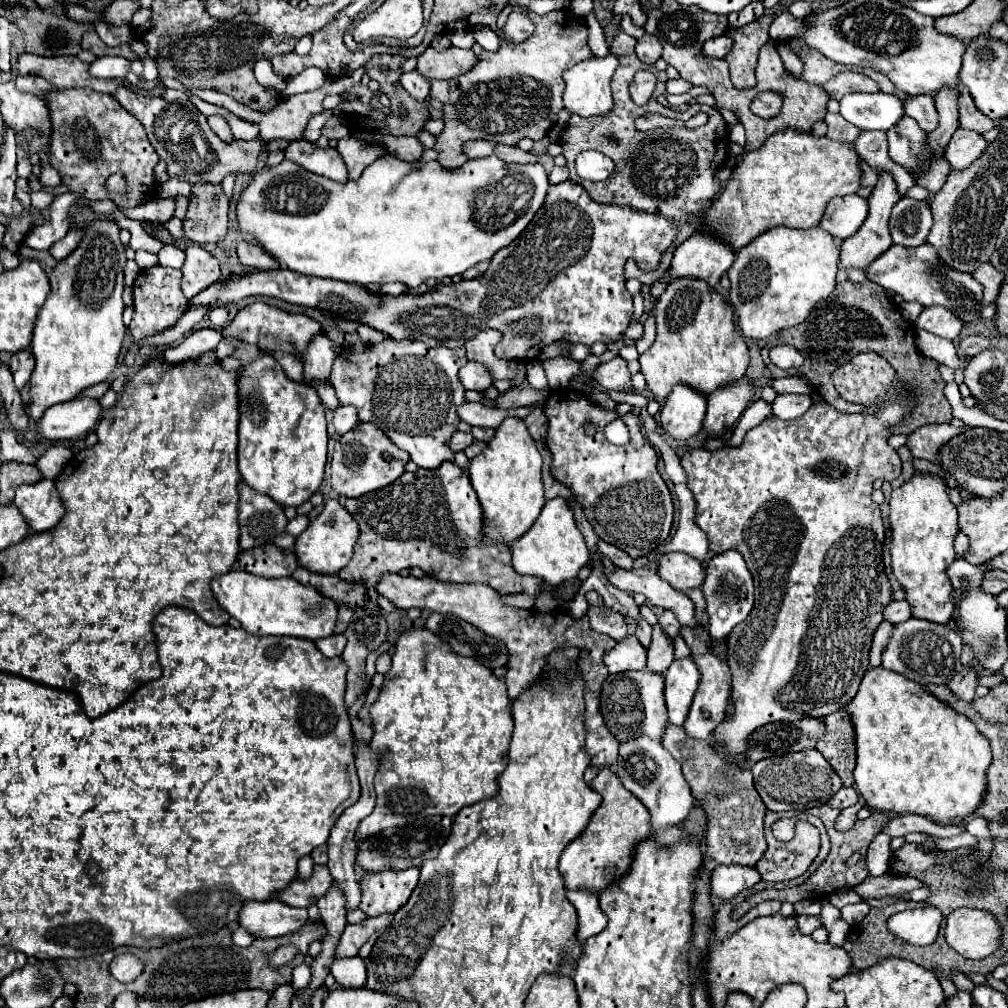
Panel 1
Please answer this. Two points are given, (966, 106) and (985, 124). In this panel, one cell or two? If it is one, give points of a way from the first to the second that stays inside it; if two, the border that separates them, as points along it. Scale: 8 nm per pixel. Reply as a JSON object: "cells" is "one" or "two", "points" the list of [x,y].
{"cells":"one","points":[[971,121]]}

